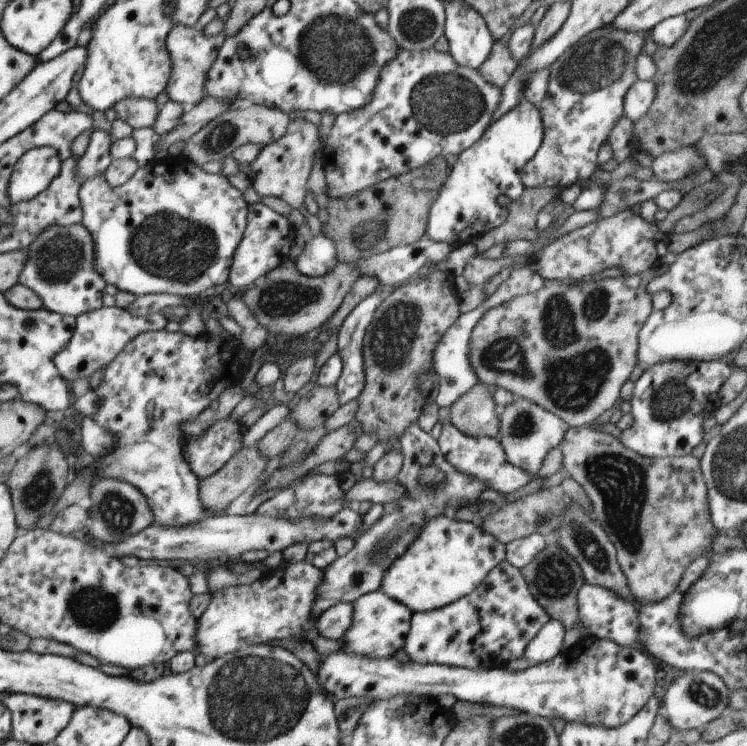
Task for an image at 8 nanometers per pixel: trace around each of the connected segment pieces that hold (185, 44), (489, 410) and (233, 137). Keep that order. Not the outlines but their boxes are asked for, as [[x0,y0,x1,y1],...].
[[155,8,226,111],[449,383,499,438],[182,104,289,166]]

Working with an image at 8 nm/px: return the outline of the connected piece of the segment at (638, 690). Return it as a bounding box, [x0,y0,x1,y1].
[317,635,661,728]

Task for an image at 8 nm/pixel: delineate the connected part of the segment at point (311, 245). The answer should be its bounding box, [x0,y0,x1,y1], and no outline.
[294,234,339,278]

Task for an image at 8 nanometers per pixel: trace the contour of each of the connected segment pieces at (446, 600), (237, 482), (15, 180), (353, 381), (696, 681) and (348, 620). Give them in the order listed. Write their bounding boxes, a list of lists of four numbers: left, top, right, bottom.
[[380,514,506,613],[200,446,268,512],[8,147,61,204],[336,292,383,405],[662,671,730,730],[316,603,352,640]]

